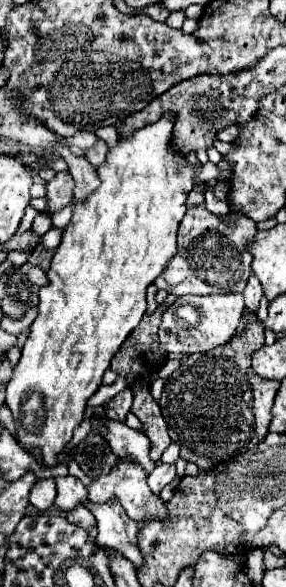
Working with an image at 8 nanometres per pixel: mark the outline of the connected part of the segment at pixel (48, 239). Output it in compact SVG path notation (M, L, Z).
M49 229L49 233L45 233L45 235L41 237L39 245L41 245L43 249L55 249L55 247L59 245L59 241L61 241L61 229Z

